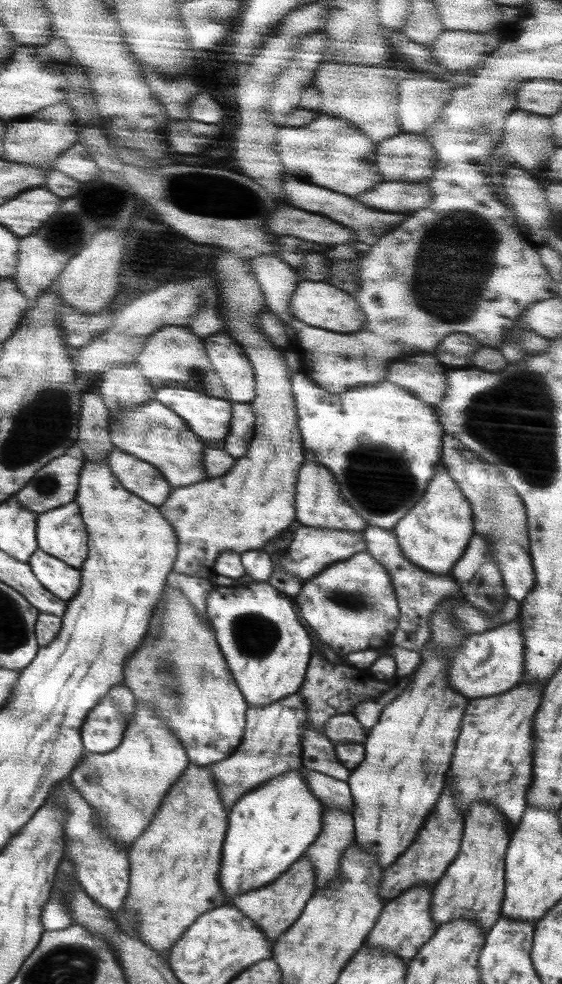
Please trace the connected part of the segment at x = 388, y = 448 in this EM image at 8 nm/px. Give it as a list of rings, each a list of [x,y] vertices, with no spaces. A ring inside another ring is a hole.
[[[303,370],[294,373],[293,391],[297,397],[298,428],[301,429],[306,459],[314,459],[330,469],[338,484],[342,484],[342,496],[359,514],[366,516],[368,525],[386,530],[394,528],[398,520],[426,494],[430,480],[438,474],[438,464],[444,463],[446,430],[435,412],[436,405],[428,404],[386,380],[376,386],[369,384],[366,388],[353,387],[333,394],[321,388]],[[400,500],[410,502],[394,512],[388,512]]]

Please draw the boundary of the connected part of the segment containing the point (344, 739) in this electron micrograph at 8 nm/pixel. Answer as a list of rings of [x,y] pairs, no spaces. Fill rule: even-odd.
[[[352,713],[333,716],[325,725],[324,735],[329,737],[335,746],[343,743],[362,743],[366,741],[366,731]]]

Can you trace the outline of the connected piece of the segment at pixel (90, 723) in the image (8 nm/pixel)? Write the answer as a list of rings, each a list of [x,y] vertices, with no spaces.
[[[106,695],[83,727],[85,748],[89,753],[116,751],[124,743],[129,723],[122,705],[112,695]]]

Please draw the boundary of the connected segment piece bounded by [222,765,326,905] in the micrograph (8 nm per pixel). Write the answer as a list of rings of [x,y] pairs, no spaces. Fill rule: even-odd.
[[[304,765],[296,767],[282,775],[278,775],[266,784],[248,791],[230,814],[230,828],[225,844],[224,862],[222,862],[222,881],[226,891],[226,905],[236,905],[235,896],[240,893],[257,890],[273,883],[282,872],[288,870],[290,864],[294,864],[317,840],[322,832],[322,820],[325,815],[326,806],[322,800],[310,791],[306,785],[306,772]]]

